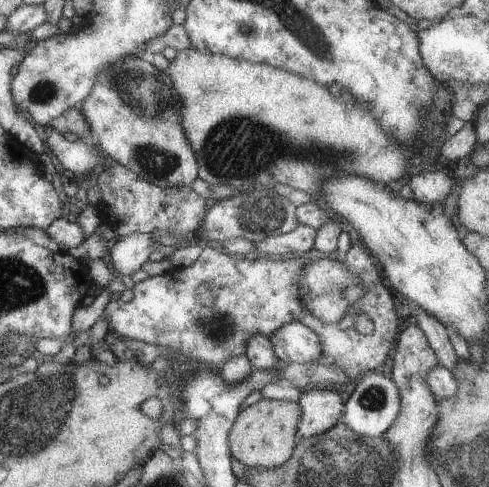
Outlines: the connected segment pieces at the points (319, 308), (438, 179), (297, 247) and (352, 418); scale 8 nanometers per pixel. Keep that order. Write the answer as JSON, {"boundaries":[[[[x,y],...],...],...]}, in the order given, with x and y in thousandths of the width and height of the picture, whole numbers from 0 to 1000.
{"boundaries":[[[[632,534],[618,573],[611,577],[611,600],[624,639],[636,643],[661,663],[691,663],[706,643],[736,616],[742,593],[730,565],[718,563],[716,550],[687,534]]],[[[867,351],[863,357],[840,359],[840,366],[832,368],[838,374],[836,386],[843,390],[847,411],[859,421],[883,425],[900,421],[924,392],[924,370],[906,351]]],[[[611,462],[593,478],[548,485],[519,499],[519,507],[534,524],[544,526],[581,526],[581,522],[603,522],[605,528],[630,526],[640,511],[648,478],[650,470]]],[[[753,766],[708,825],[697,864],[726,891],[761,899],[781,897],[810,864],[818,838],[818,813],[810,789],[785,768]]]]}

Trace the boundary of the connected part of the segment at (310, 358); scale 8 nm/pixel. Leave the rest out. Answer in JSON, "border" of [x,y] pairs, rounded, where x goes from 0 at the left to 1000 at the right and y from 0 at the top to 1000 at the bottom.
{"border":[[[613,659],[573,674],[550,698],[575,743],[650,745],[661,735],[654,694]]]}

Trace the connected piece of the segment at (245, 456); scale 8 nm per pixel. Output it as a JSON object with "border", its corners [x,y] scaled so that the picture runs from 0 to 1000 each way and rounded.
{"border":[[[536,819],[487,850],[466,895],[468,924],[479,945],[507,963],[560,963],[579,957],[601,934],[607,916],[607,873],[616,840],[607,828]]]}

